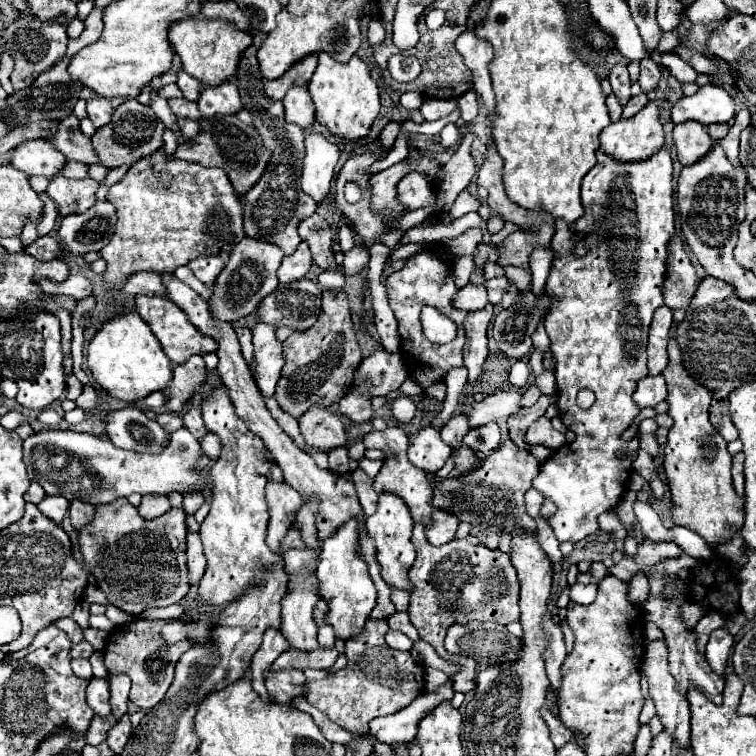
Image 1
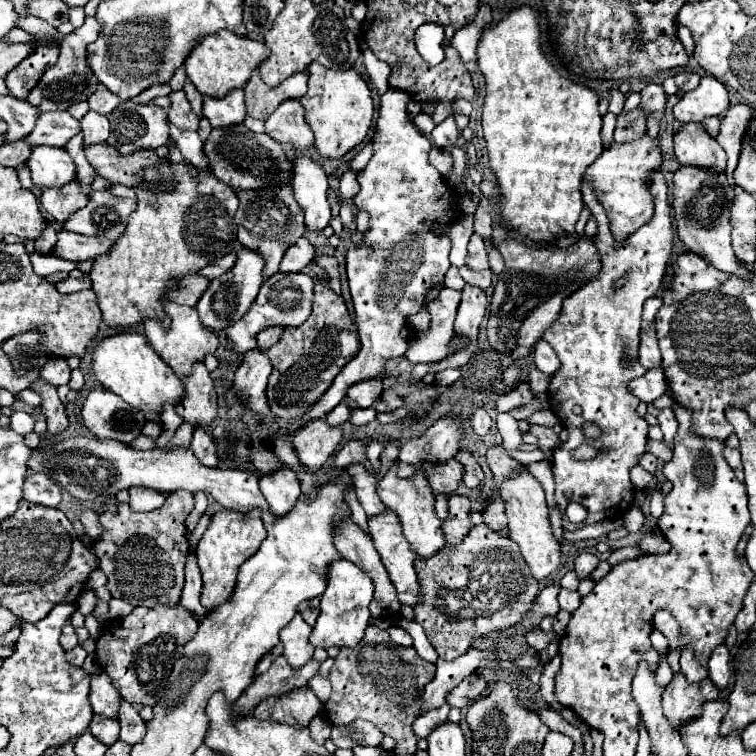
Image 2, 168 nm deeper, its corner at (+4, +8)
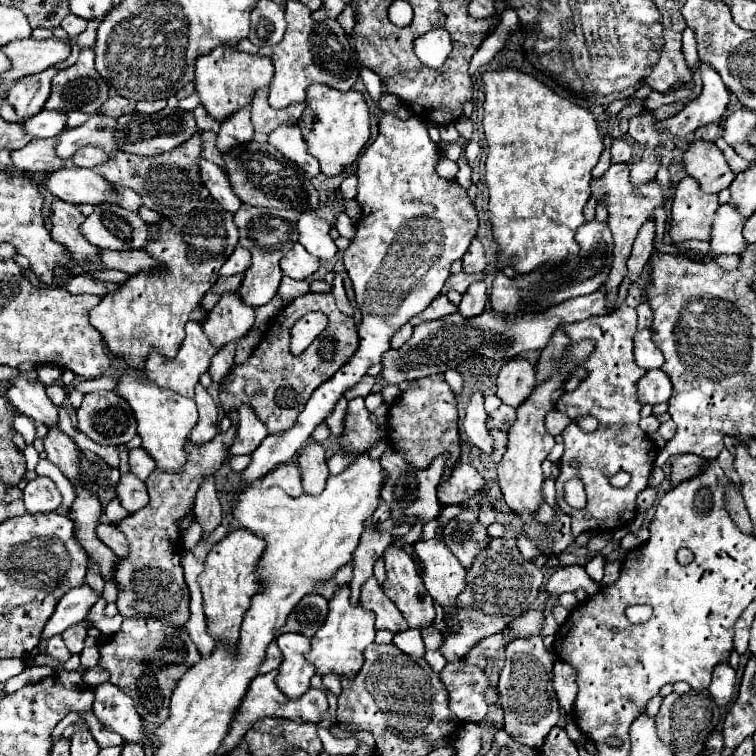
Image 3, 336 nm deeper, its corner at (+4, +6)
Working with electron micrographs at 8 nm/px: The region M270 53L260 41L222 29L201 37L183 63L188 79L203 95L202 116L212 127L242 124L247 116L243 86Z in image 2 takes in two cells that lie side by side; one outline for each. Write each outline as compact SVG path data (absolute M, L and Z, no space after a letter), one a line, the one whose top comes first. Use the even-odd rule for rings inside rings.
M222 29L201 37L200 42L186 56L183 66L188 79L194 83L201 95L224 97L234 88L243 88L269 53L264 43Z
M234 88L224 97L203 96L201 111L213 128L242 124L247 116L243 88Z

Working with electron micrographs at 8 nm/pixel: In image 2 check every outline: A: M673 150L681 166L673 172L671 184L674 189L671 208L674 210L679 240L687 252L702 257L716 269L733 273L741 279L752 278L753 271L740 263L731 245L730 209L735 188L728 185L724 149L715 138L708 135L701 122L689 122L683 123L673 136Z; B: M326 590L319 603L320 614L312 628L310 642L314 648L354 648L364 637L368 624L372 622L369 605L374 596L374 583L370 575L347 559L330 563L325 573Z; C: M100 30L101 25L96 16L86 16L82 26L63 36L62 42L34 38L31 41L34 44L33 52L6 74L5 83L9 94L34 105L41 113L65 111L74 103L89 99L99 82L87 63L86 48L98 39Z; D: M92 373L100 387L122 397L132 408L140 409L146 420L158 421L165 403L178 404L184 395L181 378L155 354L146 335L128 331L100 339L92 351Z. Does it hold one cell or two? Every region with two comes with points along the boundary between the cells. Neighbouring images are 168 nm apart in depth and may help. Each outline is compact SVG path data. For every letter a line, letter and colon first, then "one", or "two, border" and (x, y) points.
A: two, border (681, 166), (687, 164), (724, 171)
B: one
C: two, border (59, 42), (59, 52), (56, 60), (43, 72), (24, 97), (25, 99)
D: one

